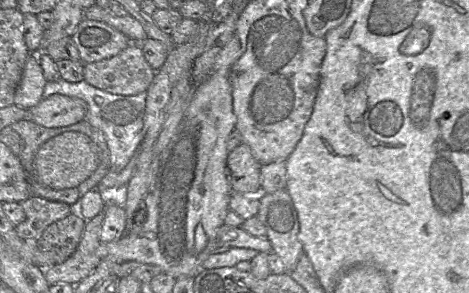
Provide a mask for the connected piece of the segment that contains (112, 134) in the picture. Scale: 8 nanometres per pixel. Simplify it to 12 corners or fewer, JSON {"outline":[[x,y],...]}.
{"outline":[[85,80],[46,82],[86,102],[84,120],[104,134],[110,171],[124,169],[141,142],[147,92],[130,96]]}

